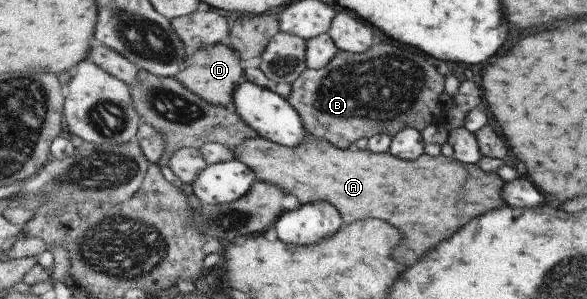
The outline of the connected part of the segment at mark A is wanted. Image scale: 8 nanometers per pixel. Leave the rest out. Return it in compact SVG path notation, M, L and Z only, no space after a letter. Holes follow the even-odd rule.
M310 133L299 146L285 146L265 137L253 136L243 140L234 153L239 162L255 171L257 181L279 186L279 190L295 196L301 205L331 202L339 209L345 224L375 216L391 222L407 238L407 242L395 252L395 260L407 268L417 264L421 256L447 240L467 220L503 206L499 194L503 180L498 174L441 154L424 154L415 161L399 160L389 152L340 149L329 140ZM405 214L409 214L409 220Z

